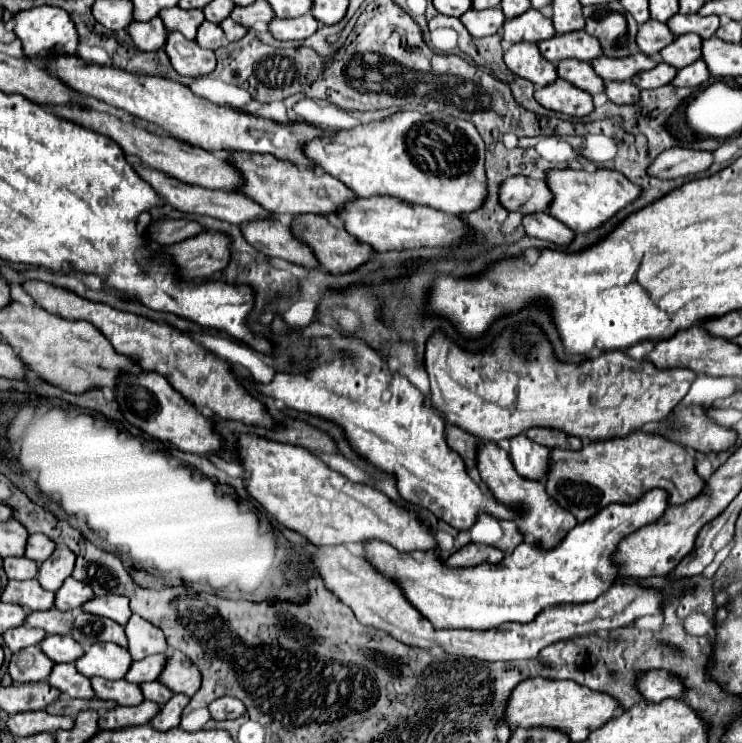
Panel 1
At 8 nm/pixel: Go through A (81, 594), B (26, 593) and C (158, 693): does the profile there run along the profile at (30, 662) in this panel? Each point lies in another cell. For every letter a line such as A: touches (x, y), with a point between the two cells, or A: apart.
A: apart
B: apart
C: apart

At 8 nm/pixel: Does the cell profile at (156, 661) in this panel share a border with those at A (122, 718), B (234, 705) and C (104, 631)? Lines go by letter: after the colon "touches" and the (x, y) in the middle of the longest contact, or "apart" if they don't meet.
A: apart
B: apart
C: apart

